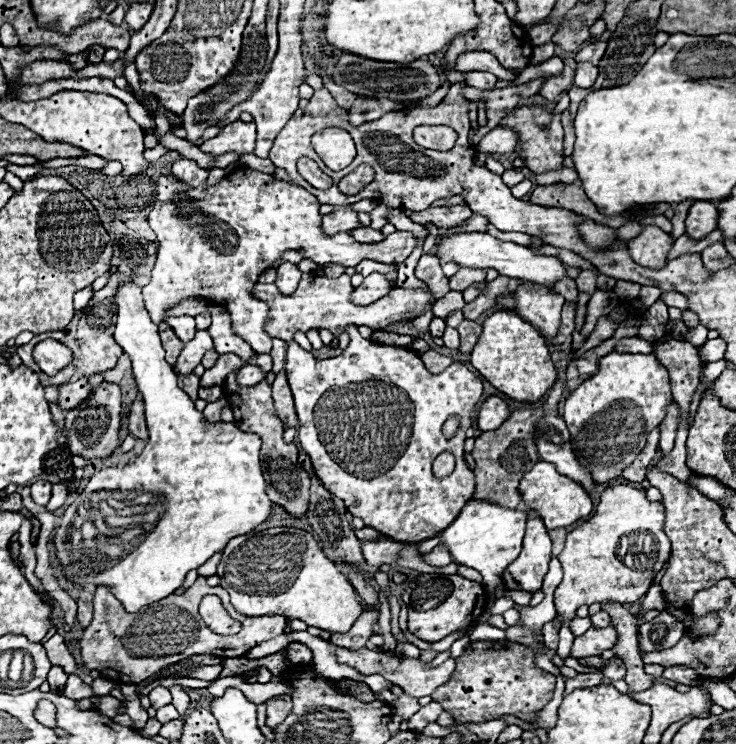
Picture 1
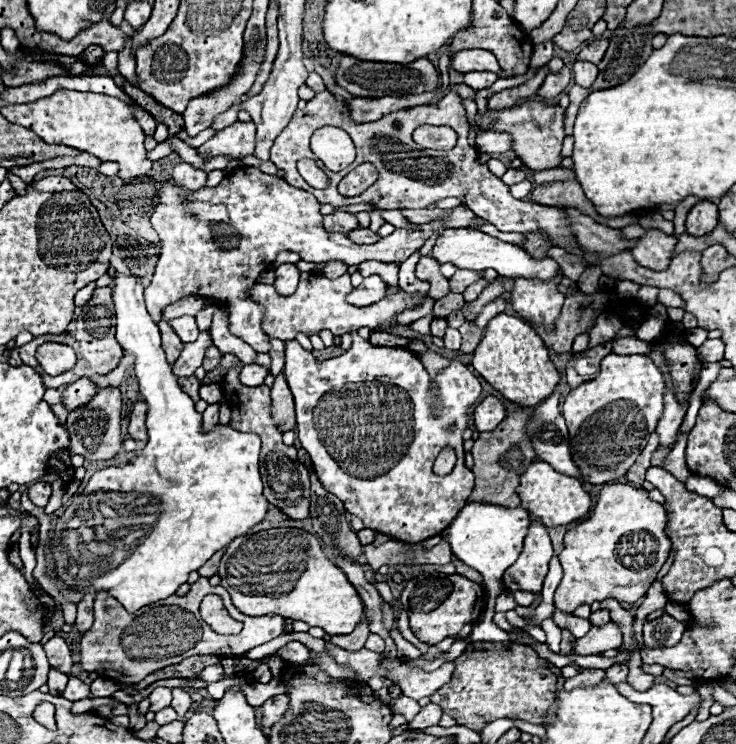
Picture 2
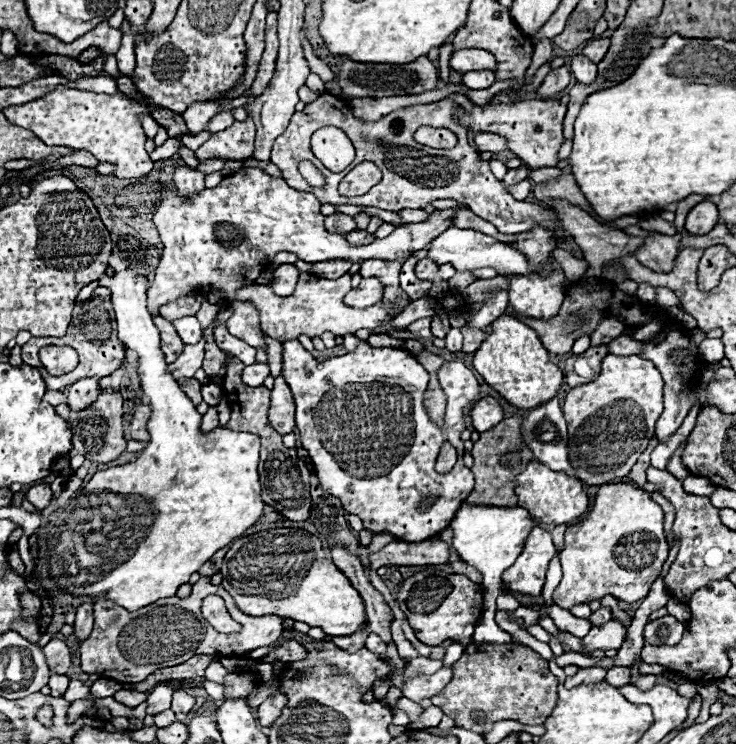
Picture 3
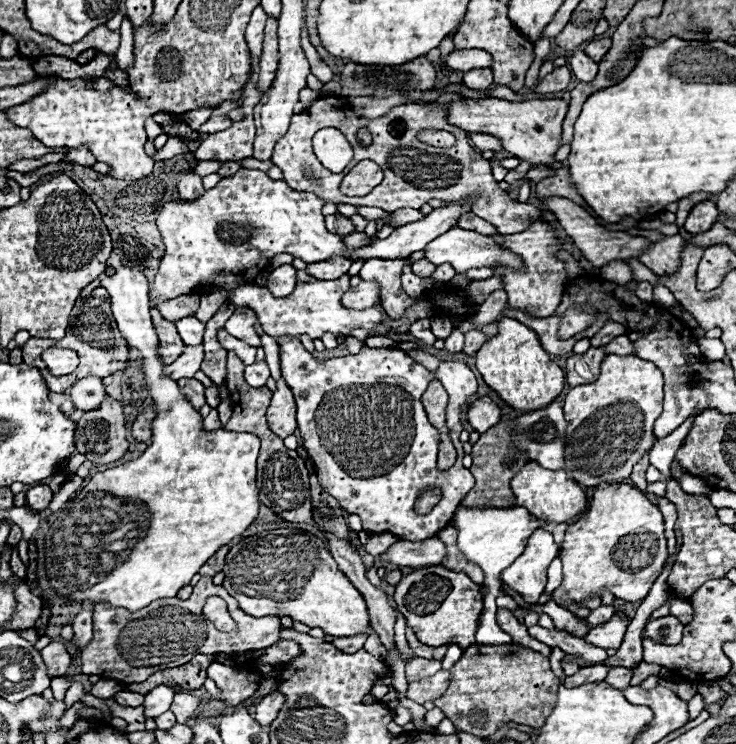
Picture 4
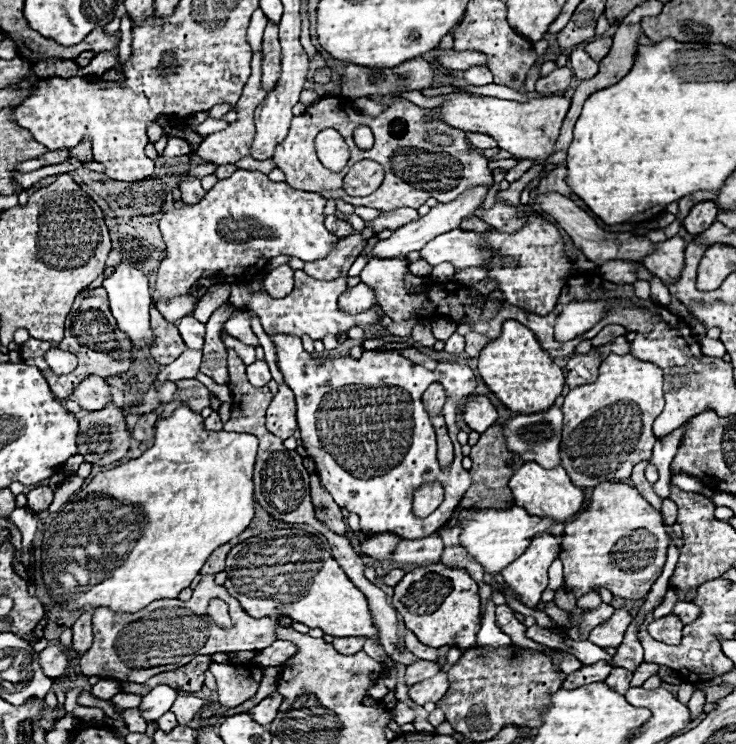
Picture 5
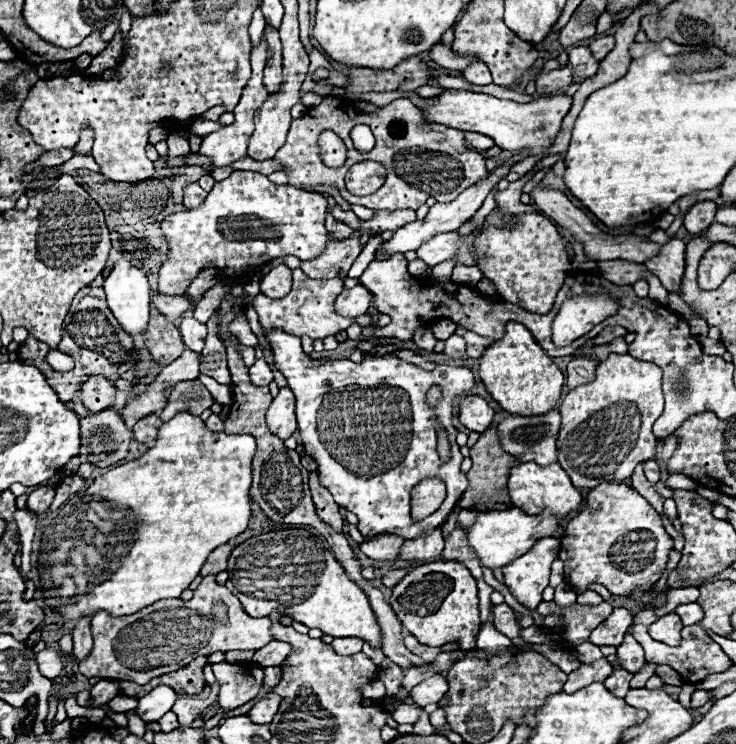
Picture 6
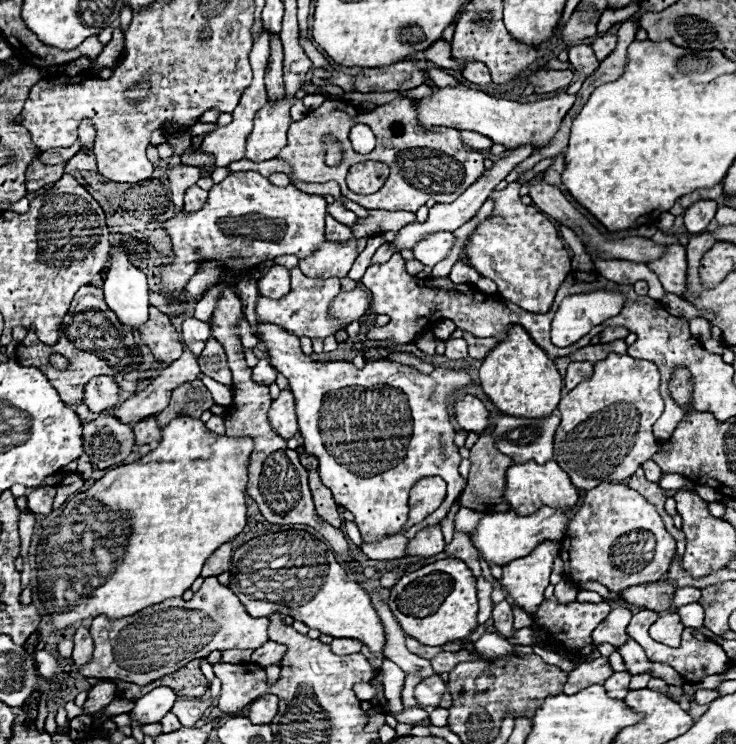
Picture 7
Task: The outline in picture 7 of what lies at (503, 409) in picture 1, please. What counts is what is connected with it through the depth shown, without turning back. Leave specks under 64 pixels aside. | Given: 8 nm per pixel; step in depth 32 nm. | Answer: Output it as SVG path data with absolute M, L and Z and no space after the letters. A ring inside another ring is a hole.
M458 394L454 400L454 418L462 430L482 432L490 422L490 412L482 400L470 394Z

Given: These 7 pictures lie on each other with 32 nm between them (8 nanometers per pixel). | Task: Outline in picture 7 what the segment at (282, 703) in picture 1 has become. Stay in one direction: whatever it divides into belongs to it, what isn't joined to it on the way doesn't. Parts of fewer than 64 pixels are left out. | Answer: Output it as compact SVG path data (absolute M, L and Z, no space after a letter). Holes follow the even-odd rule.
M266 694L266 696L262 696L250 704L248 718L254 724L270 724L276 710L278 710L278 698L274 694Z

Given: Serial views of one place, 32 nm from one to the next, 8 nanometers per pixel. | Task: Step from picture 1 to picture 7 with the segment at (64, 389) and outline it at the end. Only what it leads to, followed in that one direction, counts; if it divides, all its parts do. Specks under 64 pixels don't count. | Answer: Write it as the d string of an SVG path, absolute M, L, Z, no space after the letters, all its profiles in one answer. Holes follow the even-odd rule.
M96 376L86 384L84 390L84 404L90 408L90 412L106 412L118 404L120 386L110 376Z

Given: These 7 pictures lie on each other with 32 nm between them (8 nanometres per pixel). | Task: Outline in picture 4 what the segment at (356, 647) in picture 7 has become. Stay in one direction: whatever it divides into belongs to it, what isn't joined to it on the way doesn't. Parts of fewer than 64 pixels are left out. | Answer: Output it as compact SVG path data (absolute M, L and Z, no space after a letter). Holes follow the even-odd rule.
M358 634L358 636L350 636L350 638L334 638L334 646L344 650L344 652L358 652L366 642L366 634Z

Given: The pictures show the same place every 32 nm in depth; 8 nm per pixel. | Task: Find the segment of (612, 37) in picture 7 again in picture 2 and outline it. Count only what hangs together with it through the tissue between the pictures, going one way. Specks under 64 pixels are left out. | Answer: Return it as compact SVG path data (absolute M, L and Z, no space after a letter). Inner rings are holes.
M594 40L594 42L590 42L586 48L582 48L582 52L578 54L578 58L590 60L590 62L598 64L598 62L602 60L606 48L608 48L608 40Z

